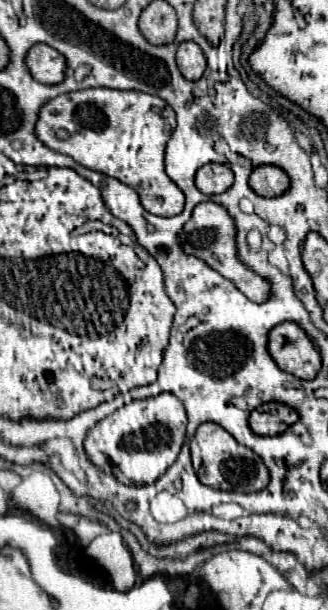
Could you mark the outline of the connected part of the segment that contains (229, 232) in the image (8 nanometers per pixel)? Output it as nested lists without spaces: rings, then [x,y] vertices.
[[[201,202],[195,206],[191,220],[183,226],[181,230],[181,246],[187,254],[193,254],[197,258],[201,258],[203,262],[207,262],[213,270],[217,270],[221,276],[229,278],[251,302],[263,304],[269,300],[271,296],[271,284],[267,278],[259,276],[257,272],[251,272],[251,268],[247,268],[237,254],[237,228],[235,228],[235,220],[231,218],[231,214],[217,202]]]

